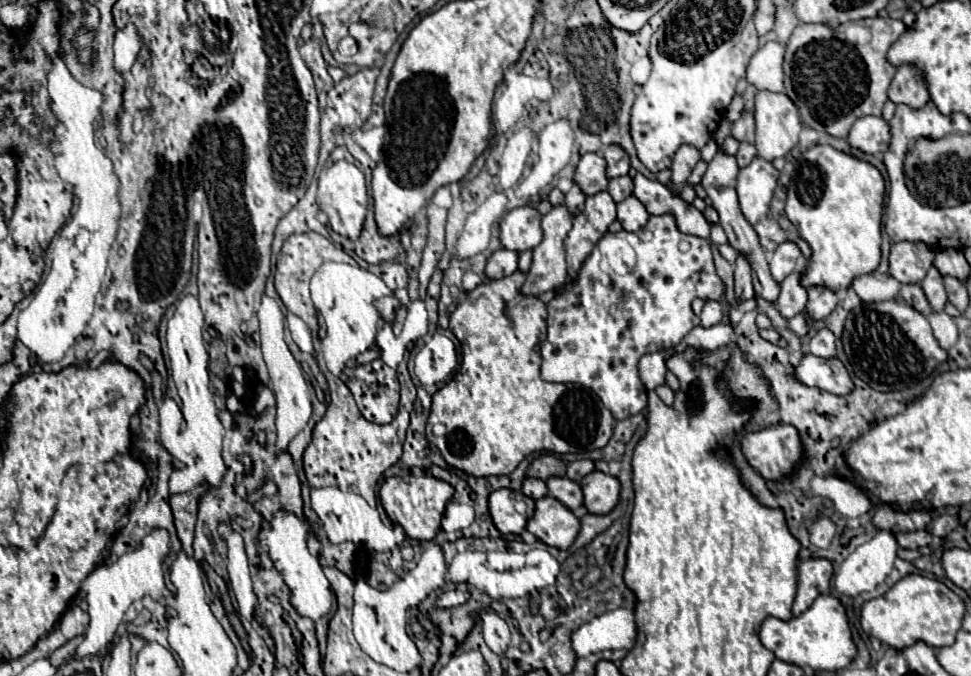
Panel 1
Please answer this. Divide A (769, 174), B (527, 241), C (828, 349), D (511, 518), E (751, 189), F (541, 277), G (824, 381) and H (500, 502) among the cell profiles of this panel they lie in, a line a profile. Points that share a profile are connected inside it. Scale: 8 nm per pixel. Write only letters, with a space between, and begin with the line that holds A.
A E
B
C
D H
F
G

